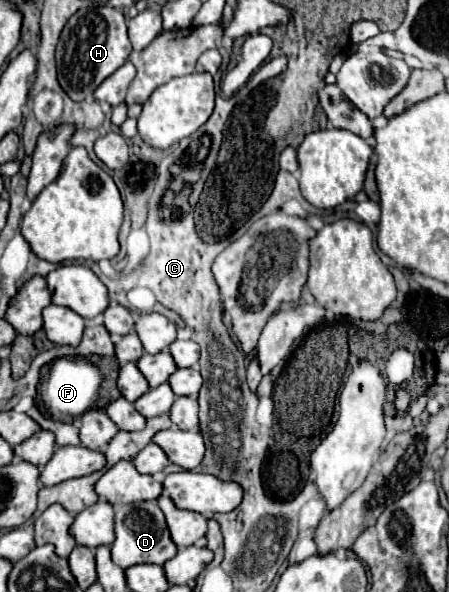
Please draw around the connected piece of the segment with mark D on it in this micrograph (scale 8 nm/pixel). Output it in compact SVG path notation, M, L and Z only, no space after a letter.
M141 501L141 503L131 503L131 505L117 505L115 507L115 533L117 539L111 545L113 547L113 561L127 569L139 563L155 563L163 565L171 557L175 557L177 547L171 541L165 515L161 513L157 501Z

